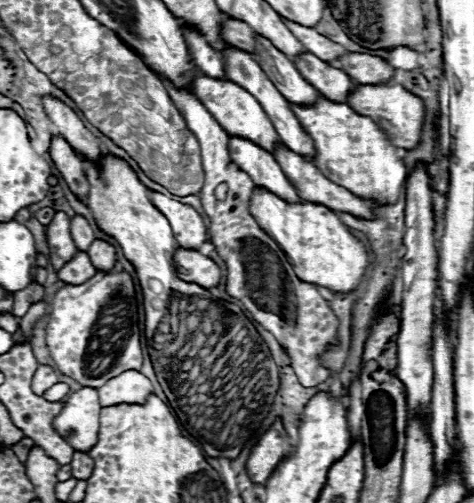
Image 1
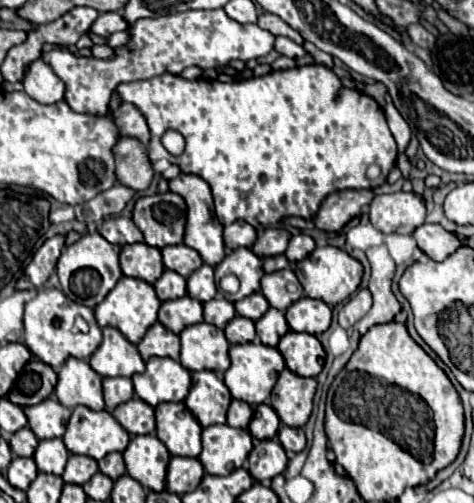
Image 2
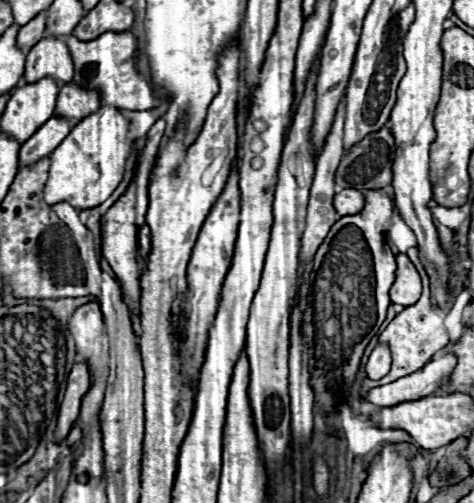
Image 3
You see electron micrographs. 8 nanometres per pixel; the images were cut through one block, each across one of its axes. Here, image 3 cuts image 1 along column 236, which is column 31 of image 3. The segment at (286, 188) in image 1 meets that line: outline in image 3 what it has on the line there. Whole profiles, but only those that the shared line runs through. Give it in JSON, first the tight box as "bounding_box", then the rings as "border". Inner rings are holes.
{"bounding_box":[20,118,70,164],"border":[[[50,118],[46,124],[42,124],[36,134],[26,140],[20,148],[20,164],[34,164],[34,160],[42,160],[42,156],[48,156],[68,134],[70,134],[70,122],[64,118]]]}

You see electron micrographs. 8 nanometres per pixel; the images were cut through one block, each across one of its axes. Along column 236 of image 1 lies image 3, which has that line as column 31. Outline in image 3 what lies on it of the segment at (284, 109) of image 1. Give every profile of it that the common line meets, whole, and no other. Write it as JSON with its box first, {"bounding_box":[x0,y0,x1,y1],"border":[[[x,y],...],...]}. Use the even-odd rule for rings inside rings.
{"bounding_box":[26,38,74,86],"border":[[[44,38],[40,40],[26,56],[26,84],[34,84],[34,80],[42,80],[42,76],[54,76],[58,86],[64,86],[72,80],[74,66],[68,54],[64,40],[60,38]]]}

